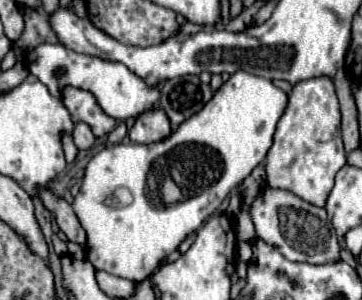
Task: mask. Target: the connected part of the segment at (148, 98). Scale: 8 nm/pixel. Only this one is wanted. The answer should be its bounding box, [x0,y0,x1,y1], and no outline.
[25,43,159,121]

